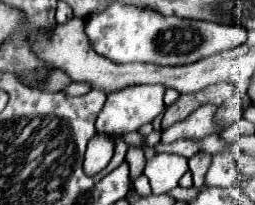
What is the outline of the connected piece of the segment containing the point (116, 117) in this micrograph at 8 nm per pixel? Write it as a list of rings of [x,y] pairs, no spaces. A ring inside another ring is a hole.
[[[143,84],[107,94],[107,102],[97,118],[97,130],[105,134],[127,134],[153,122],[165,110],[163,92],[165,86],[161,84]]]

